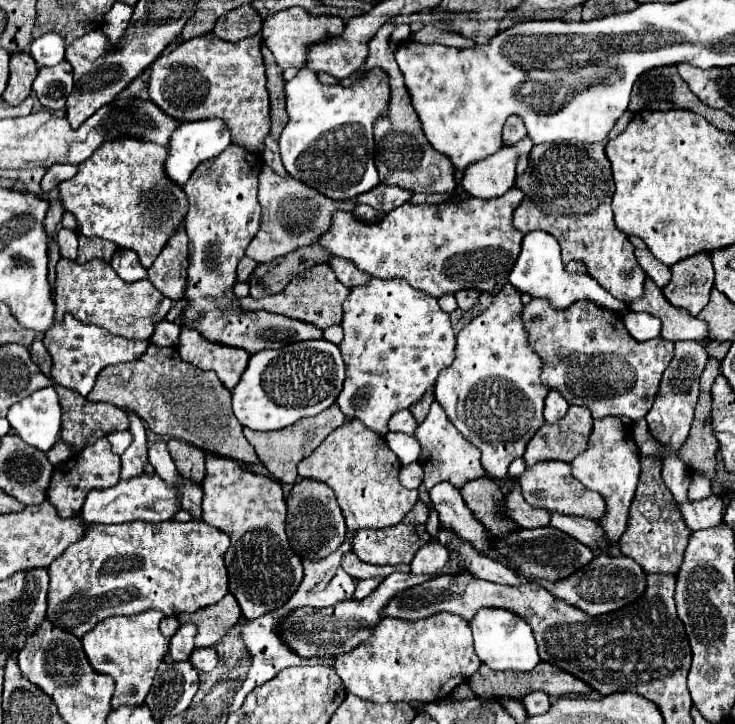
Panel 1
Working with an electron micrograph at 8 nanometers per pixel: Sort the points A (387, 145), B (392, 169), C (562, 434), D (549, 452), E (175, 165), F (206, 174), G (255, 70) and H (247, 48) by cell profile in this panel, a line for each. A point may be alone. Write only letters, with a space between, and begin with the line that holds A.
A B
C D
E
F
G H

